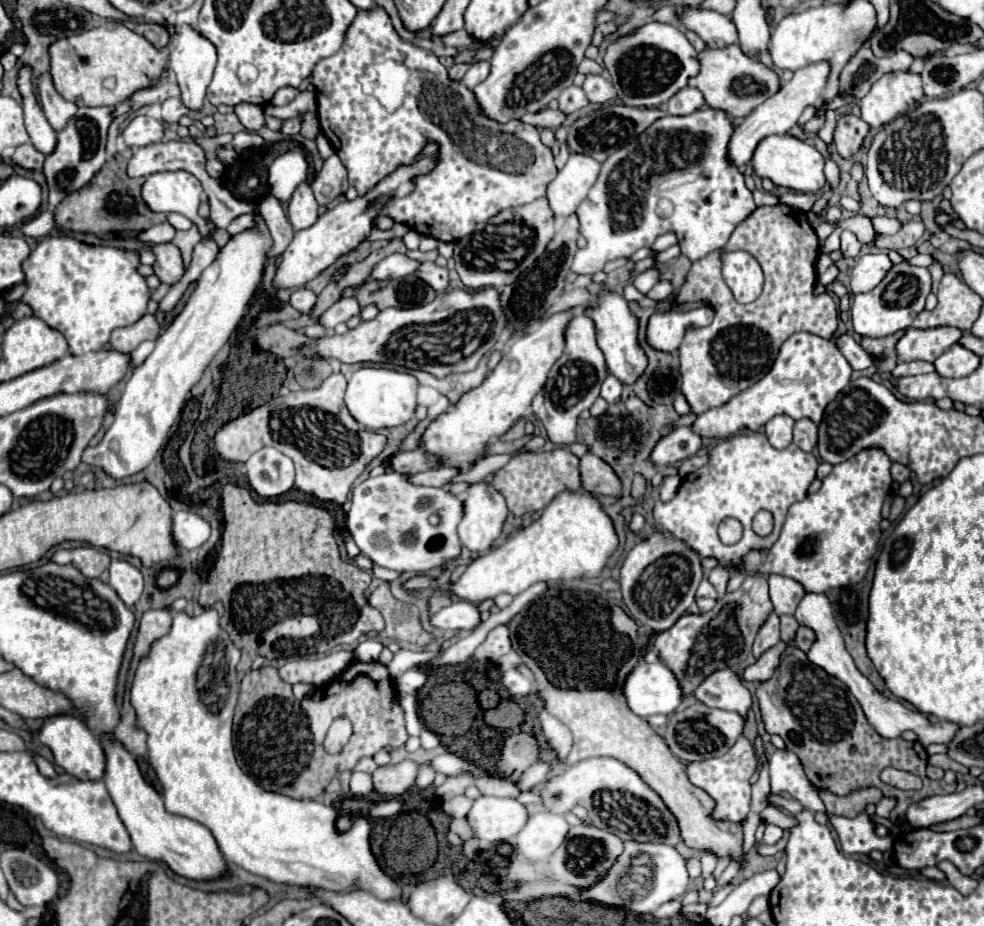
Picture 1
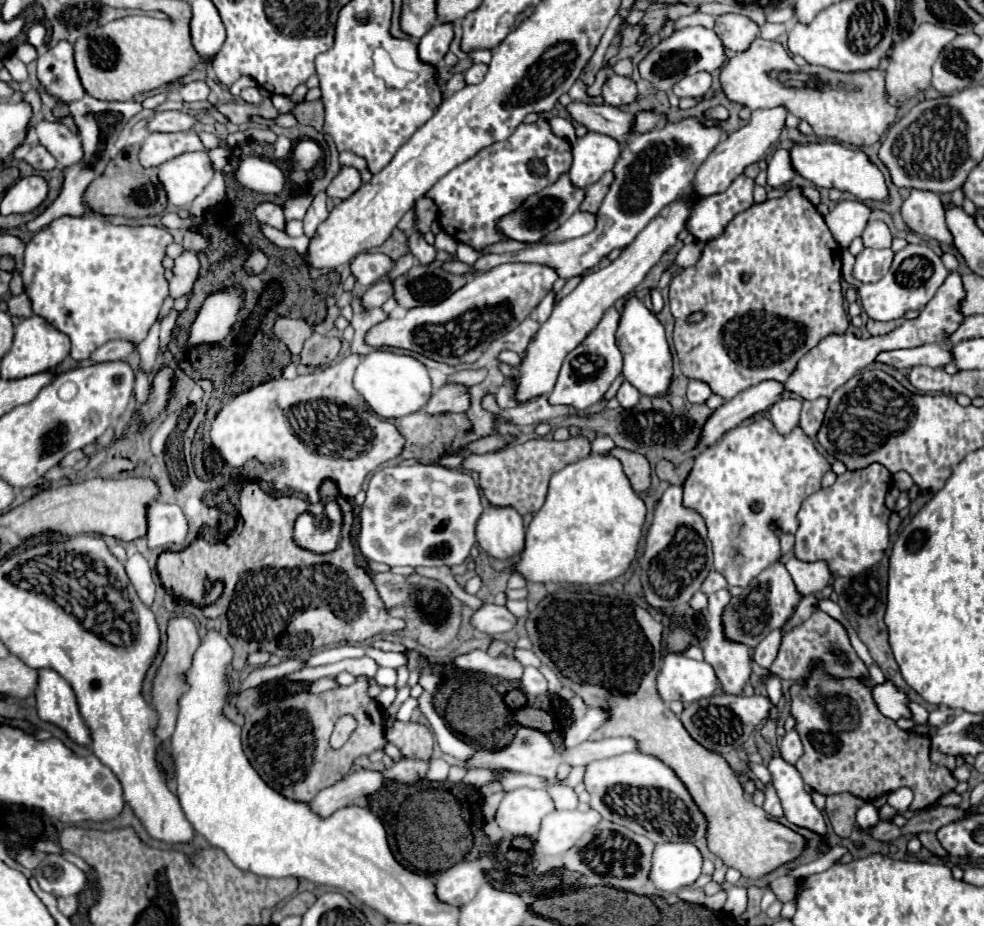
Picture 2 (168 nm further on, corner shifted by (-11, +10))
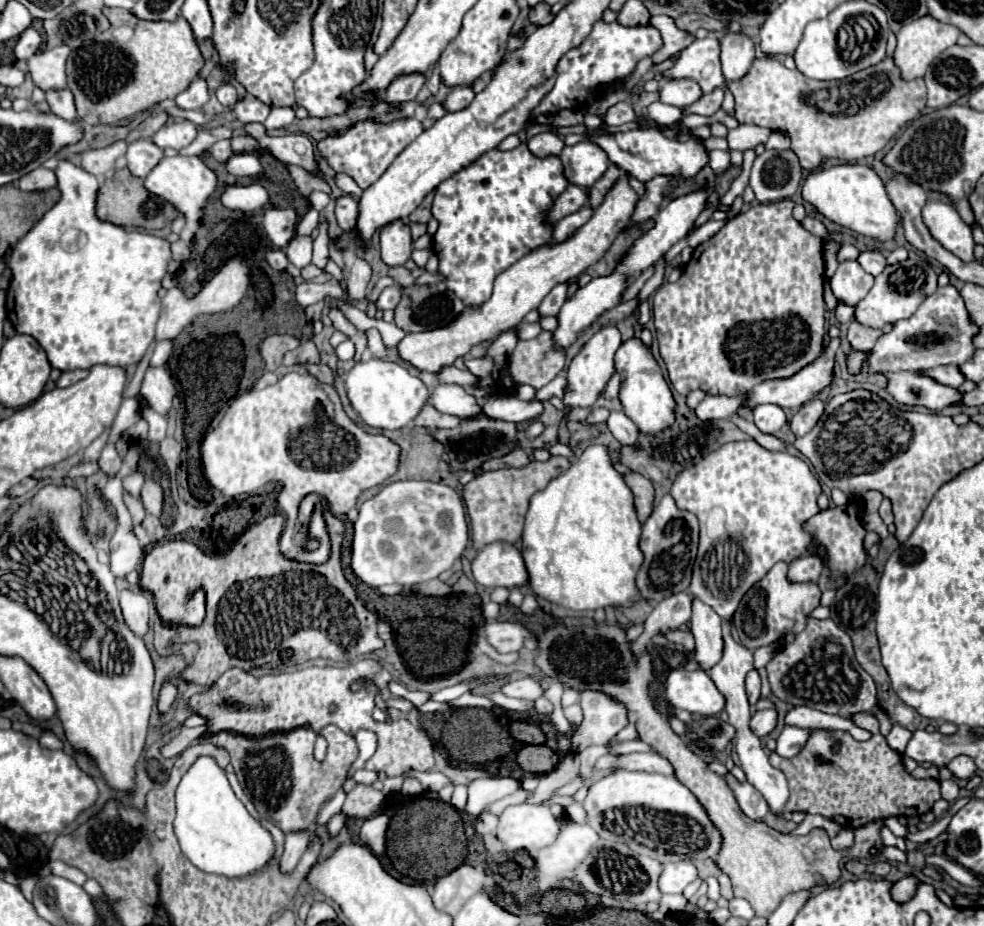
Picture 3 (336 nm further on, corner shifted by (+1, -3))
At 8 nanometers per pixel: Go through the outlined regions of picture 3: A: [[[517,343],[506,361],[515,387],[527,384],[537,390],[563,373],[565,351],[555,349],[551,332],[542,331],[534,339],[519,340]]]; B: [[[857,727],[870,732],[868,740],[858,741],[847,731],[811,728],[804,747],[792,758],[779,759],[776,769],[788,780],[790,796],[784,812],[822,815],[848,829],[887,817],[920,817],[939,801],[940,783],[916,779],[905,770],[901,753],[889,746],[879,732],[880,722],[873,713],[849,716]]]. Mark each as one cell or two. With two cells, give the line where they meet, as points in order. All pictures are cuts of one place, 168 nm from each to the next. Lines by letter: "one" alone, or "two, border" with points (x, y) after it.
A: one
B: one

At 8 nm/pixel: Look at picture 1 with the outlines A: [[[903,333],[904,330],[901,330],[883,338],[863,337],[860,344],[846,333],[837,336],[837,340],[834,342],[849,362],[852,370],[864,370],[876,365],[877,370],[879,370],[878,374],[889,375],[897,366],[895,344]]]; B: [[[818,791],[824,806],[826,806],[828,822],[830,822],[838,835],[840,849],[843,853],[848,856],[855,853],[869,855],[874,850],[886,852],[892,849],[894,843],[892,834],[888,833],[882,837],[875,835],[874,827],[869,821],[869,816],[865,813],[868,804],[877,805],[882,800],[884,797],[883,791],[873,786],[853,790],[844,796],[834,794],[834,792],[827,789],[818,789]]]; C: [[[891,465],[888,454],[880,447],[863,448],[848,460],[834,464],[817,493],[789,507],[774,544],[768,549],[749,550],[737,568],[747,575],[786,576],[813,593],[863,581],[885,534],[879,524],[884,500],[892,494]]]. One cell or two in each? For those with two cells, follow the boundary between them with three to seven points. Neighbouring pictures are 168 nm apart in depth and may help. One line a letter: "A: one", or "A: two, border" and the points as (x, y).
A: two, border (859, 345), (874, 359), (876, 364)
B: two, border (864, 813), (854, 817), (846, 817), (830, 812), (827, 814)
C: one

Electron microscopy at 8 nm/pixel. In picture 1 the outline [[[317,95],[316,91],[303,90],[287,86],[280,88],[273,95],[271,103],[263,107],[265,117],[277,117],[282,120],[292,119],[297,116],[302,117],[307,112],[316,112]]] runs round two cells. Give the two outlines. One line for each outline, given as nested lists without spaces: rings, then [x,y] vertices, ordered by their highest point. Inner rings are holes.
[[[292,86],[280,88],[280,90],[273,95],[271,103],[274,106],[289,104],[293,101],[293,99],[295,99],[296,96],[298,96],[299,91],[300,90],[298,90],[298,88],[293,88]]]
[[[303,90],[299,91],[298,96],[292,102],[282,106],[274,106],[267,103],[263,107],[263,115],[265,117],[277,117],[282,120],[292,119],[297,116],[302,117],[307,112],[316,112],[317,95],[316,91]]]

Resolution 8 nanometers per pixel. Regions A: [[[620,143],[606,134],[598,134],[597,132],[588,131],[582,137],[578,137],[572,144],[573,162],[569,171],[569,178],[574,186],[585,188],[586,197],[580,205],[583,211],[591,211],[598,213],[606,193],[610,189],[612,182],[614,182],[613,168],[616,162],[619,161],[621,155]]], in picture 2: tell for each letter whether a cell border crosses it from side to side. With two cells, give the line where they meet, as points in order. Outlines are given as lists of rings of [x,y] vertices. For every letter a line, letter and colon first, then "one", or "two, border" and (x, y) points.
A: two, border (612, 171), (607, 170), (596, 181), (585, 188)

